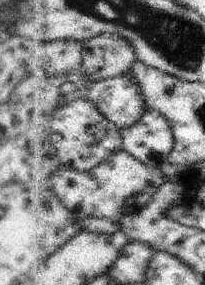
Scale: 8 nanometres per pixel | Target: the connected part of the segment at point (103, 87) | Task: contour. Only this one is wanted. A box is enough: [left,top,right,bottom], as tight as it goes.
[88,72,148,131]

